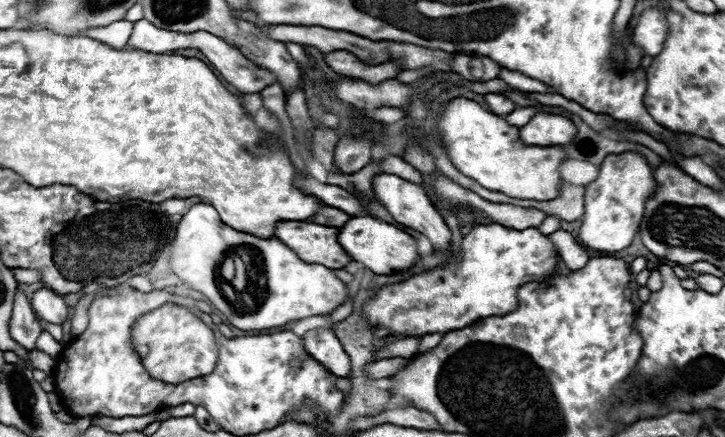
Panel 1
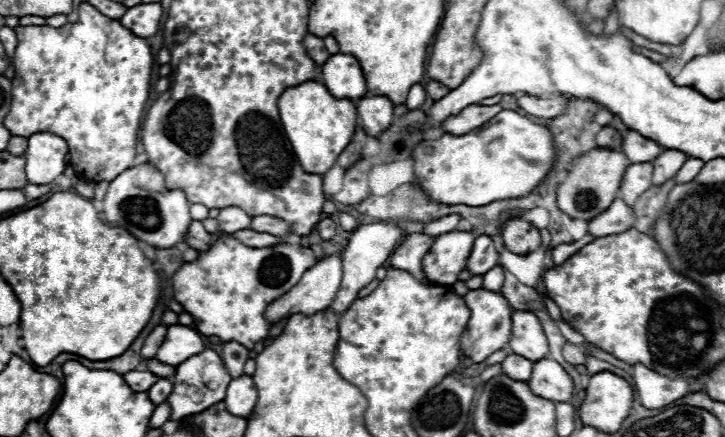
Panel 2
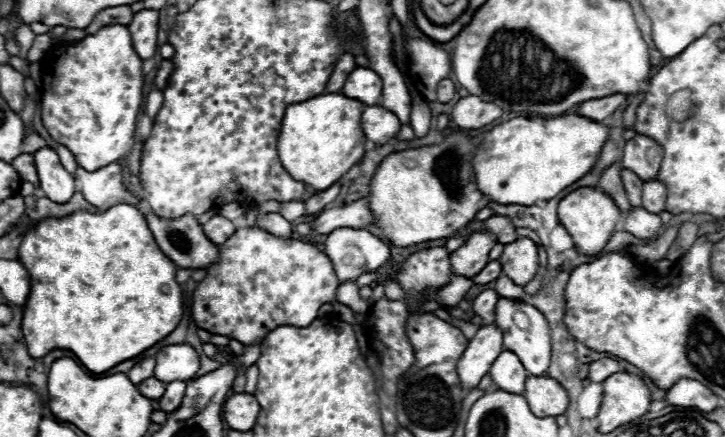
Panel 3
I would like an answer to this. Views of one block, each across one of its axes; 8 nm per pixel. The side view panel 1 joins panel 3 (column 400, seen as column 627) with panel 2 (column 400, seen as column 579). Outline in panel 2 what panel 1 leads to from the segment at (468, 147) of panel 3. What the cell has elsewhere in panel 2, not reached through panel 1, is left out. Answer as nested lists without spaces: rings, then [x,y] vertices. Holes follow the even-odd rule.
[[[370,222],[370,224],[360,224],[352,238],[348,240],[348,246],[344,248],[342,252],[342,270],[344,270],[344,276],[342,276],[342,286],[338,290],[338,294],[334,296],[330,308],[338,314],[346,312],[350,308],[350,304],[358,298],[358,292],[360,288],[364,288],[366,284],[370,284],[374,278],[376,278],[376,270],[384,264],[384,260],[394,252],[394,248],[398,246],[398,242],[402,240],[402,232],[398,226],[390,224],[390,222]]]

